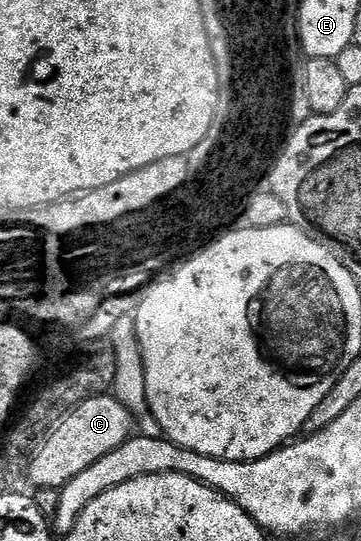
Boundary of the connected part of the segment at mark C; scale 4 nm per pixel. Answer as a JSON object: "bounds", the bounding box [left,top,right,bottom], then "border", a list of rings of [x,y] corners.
{"bounds":[28,394,136,488],"border":[[[113,394],[97,395],[79,405],[58,428],[50,434],[48,441],[36,452],[30,462],[28,479],[34,482],[35,488],[61,488],[76,473],[88,469],[88,465],[100,461],[104,453],[112,453],[116,445],[130,438],[135,430],[136,420],[130,410]]]}

